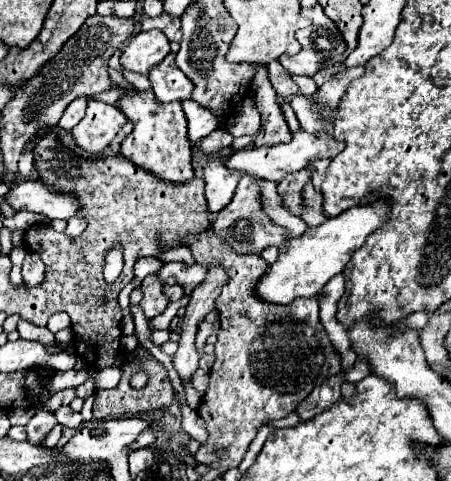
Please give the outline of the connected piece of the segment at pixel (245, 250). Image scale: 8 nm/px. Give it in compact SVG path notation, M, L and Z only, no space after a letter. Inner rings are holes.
M241 178L235 196L227 208L223 208L215 222L215 232L237 252L237 254L259 254L267 246L281 246L285 242L285 228L271 222L271 218L261 208L259 184L251 178Z

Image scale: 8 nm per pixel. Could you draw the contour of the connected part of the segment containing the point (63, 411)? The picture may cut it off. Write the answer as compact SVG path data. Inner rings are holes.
M61 406L61 408L55 412L55 416L57 416L57 420L59 420L59 424L61 424L63 428L79 428L81 422L83 422L81 414L75 414L69 406Z

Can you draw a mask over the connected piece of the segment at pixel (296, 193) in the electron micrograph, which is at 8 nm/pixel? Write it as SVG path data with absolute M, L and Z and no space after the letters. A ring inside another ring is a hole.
M303 168L301 172L293 172L289 176L285 176L279 186L277 186L277 192L281 194L281 200L285 204L285 208L291 212L291 214L301 214L303 210L303 198L301 198L301 190L303 186L309 182L309 170Z

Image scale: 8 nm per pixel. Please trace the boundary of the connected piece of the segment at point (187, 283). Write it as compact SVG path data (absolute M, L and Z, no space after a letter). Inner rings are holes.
M167 262L158 273L161 282L165 283L166 277L175 276L177 282L185 288L187 294L193 292L193 288L197 284L201 284L201 280L205 278L205 266L195 262L195 264L187 264L187 262Z

